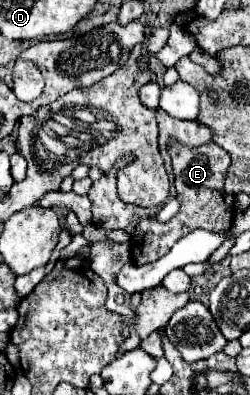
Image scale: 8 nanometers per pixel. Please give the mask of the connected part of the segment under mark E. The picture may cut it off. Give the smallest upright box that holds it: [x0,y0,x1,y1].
[132,142,232,264]

